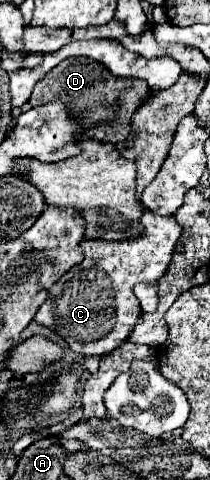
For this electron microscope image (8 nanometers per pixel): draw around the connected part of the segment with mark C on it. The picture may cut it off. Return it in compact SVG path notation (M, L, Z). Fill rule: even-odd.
M143 211L141 223L143 233L125 243L83 239L79 247L85 259L51 287L49 297L35 313L35 323L53 327L75 353L101 357L117 349L141 315L139 301L133 295L135 283L157 281L171 263L175 243L181 235L177 221L173 217L161 217L155 211Z

